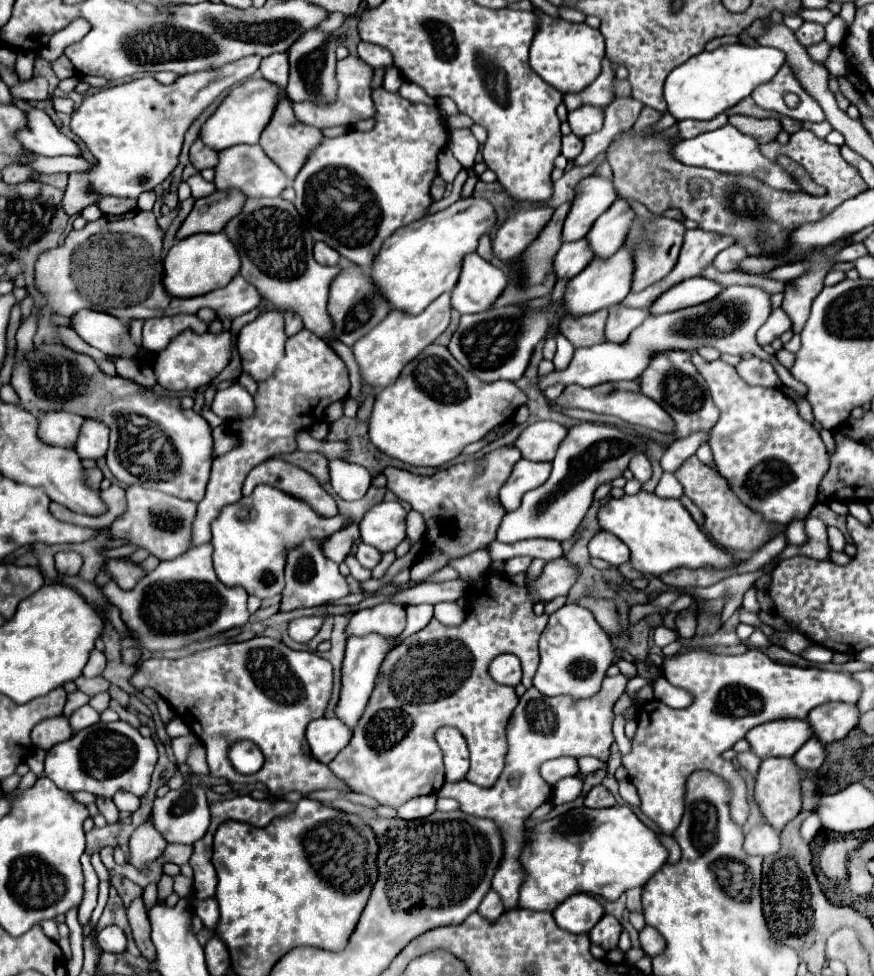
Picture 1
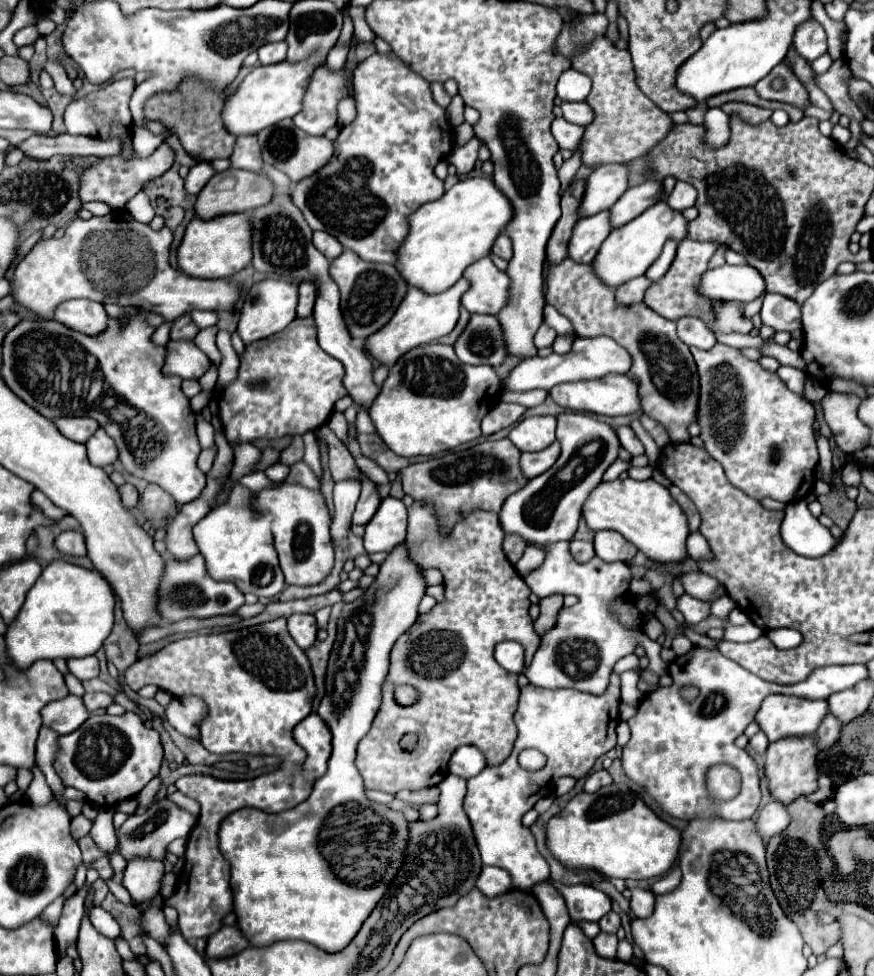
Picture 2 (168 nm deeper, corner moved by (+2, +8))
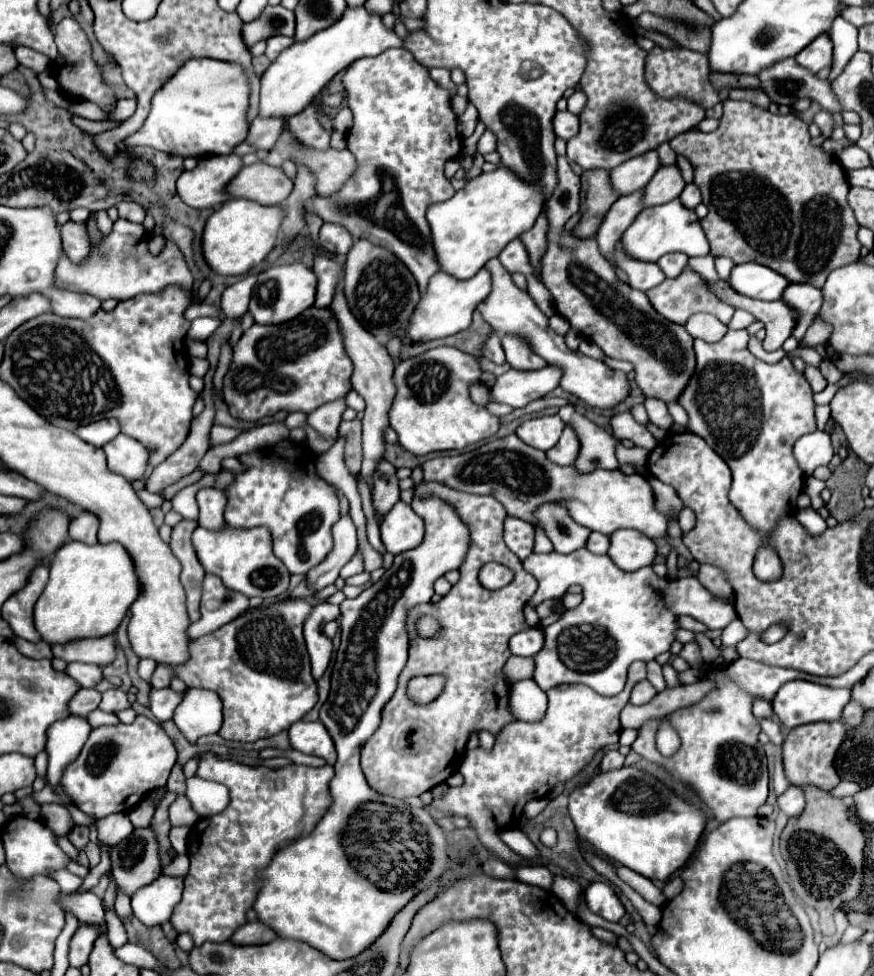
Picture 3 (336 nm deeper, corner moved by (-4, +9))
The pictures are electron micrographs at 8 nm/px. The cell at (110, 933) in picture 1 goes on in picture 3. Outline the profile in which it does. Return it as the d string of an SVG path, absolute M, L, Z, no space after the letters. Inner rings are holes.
M91 891L71 893L71 895L63 895L61 893L61 905L63 905L63 909L69 909L79 921L95 923L99 927L107 925L105 923L105 905Z

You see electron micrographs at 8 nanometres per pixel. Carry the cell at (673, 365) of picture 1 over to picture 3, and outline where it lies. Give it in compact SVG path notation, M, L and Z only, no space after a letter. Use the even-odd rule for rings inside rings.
M559 157L559 169L557 169L559 185L551 199L547 201L547 219L549 219L549 245L543 255L543 283L551 291L551 297L555 301L557 311L571 323L571 327L577 327L587 339L595 341L607 357L627 359L635 367L635 381L641 387L643 395L649 399L661 399L665 403L677 403L679 395L685 391L693 371L695 371L695 353L693 353L693 337L685 331L683 325L675 325L667 321L663 315L659 315L653 305L649 303L645 293L639 293L627 283L619 281L609 261L599 253L597 241L591 239L577 239L571 233L563 235L563 227L569 221L571 215L579 211L579 175L573 173L569 167L569 161L565 157Z

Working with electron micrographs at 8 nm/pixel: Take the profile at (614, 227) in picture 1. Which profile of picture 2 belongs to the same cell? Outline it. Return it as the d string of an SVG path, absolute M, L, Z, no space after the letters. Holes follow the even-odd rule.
M645 180L643 184L629 188L611 208L613 228L619 228L629 220L633 220L637 214L643 214L649 206L659 202L661 196L663 196L663 184L657 180Z

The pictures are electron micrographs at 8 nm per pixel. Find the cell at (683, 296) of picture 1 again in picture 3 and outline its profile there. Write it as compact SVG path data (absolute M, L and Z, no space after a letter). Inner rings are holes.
M741 263L735 265L729 275L729 287L739 295L761 299L761 301L775 301L781 297L783 289L789 281L759 263Z

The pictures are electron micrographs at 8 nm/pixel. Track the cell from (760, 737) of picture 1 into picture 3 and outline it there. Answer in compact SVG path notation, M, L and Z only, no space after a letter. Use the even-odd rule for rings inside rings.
M789 681L777 691L773 699L773 711L783 727L793 729L805 723L821 723L821 721L839 719L849 699L851 699L851 689L831 689L831 687L823 687L809 681Z

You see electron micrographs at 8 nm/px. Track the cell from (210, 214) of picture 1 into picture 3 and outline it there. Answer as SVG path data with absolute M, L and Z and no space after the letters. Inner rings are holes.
M253 163L243 167L235 179L225 187L225 193L235 199L249 199L259 205L279 205L283 203L293 189L291 179L279 167L267 163Z

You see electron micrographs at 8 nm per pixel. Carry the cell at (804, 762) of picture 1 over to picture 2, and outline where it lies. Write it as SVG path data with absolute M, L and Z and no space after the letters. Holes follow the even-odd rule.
M827 714L825 716L825 720L821 722L821 728L817 730L817 744L819 744L819 750L825 750L825 748L829 748L829 746L833 746L835 742L837 742L837 738L839 738L839 734L841 734L841 722L839 722L839 718L837 716L833 716L833 714Z

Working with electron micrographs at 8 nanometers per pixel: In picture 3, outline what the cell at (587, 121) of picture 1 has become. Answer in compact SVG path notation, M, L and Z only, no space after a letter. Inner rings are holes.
M573 93L569 99L567 99L567 111L571 111L573 115L579 115L583 111L587 103L587 97L583 93Z

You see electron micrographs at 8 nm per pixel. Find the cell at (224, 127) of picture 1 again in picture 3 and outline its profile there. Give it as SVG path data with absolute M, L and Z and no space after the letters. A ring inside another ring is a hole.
M347 7L339 23L315 33L303 43L291 45L267 67L267 71L261 75L259 117L287 119L297 115L307 105L311 105L311 101L325 87L325 83L331 81L341 69L361 57L375 57L389 47L403 47L403 41L395 35L395 31L383 27L379 15L367 13L365 7Z

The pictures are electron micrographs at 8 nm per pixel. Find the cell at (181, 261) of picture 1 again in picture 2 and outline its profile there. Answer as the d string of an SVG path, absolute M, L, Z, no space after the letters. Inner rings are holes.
M247 212L221 214L211 220L193 218L177 250L177 260L181 270L189 276L209 280L229 278L251 262L253 258L251 240L253 240L253 228Z

